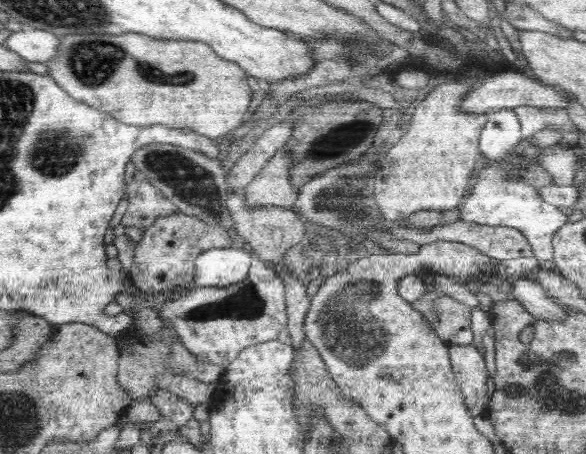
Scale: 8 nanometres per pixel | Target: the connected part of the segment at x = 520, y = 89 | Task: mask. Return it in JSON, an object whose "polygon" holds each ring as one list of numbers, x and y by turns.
{"polygon":[[506,71,503,73,498,73,493,76,487,76,475,89,472,89,468,95,466,95,459,102,459,110,465,112,466,115,480,115,485,114,484,112,490,112,492,110,500,110,500,108,510,108,514,109,516,106,528,105,536,108,542,109,555,109,555,108,566,108,567,99,566,96,562,94,567,94,563,92,561,88,557,88,554,85,544,85,538,82,536,79,530,78,528,75,525,75,523,72,518,73,517,71]]}

